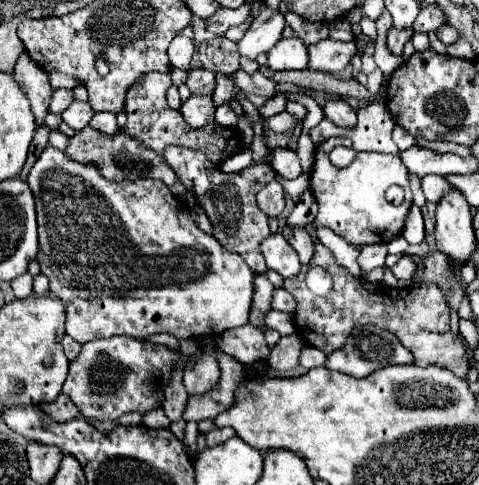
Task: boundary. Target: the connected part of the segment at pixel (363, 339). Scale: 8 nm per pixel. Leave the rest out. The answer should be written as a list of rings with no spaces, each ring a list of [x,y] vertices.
[[[355,326],[351,336],[347,338],[347,344],[343,348],[335,350],[331,356],[327,356],[325,368],[345,372],[355,378],[363,378],[363,376],[373,374],[373,370],[385,368],[389,364],[411,364],[411,362],[413,362],[411,352],[389,330],[381,330],[381,328],[373,328],[373,326],[359,326],[359,328]]]

